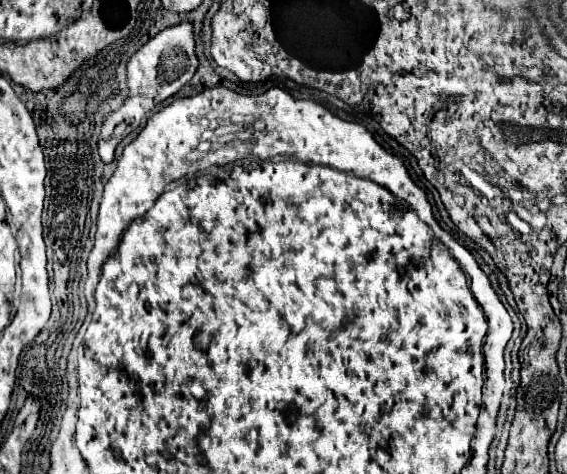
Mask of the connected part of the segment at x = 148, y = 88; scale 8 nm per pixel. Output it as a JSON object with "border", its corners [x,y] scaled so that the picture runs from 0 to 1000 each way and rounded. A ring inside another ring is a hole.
{"border":[[[319,44],[305,57],[295,57],[280,65],[273,78],[266,78],[224,133],[224,154],[228,154],[228,205],[220,209],[217,226],[210,226],[203,238],[196,238],[178,272],[178,293],[175,293],[175,327],[185,344],[199,340],[203,331],[203,310],[213,297],[206,289],[206,268],[224,251],[224,281],[245,268],[249,251],[280,217],[287,217],[295,205],[309,200],[323,179],[337,171],[351,141],[347,116],[344,116],[344,74],[340,74],[340,53],[333,44]]]}

